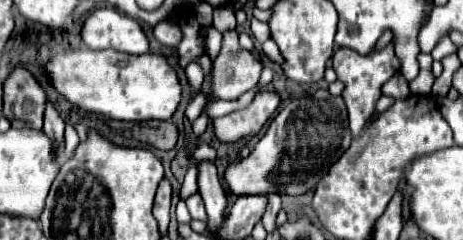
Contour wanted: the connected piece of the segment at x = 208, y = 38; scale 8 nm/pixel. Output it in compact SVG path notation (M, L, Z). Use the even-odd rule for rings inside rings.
M213 25L205 27L205 43L207 43L207 53L211 55L211 59L215 59L221 47L221 33Z

